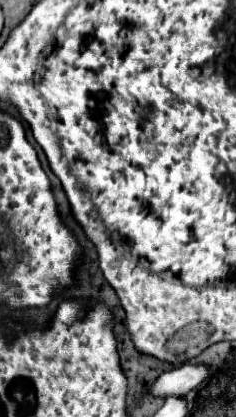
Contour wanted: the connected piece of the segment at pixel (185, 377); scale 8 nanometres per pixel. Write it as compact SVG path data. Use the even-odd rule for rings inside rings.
M183 364L179 368L163 372L147 390L153 398L169 398L171 394L187 394L189 390L197 388L209 376L209 368L203 364Z

